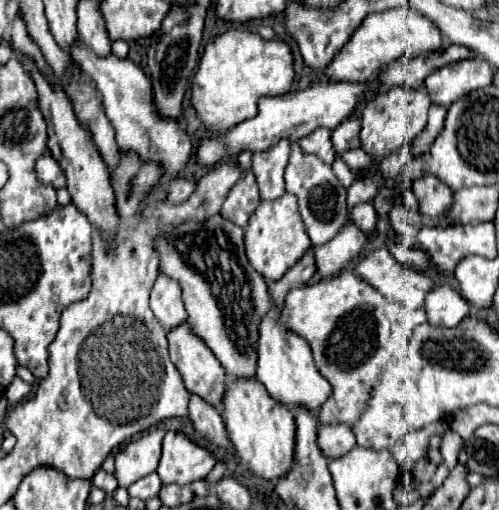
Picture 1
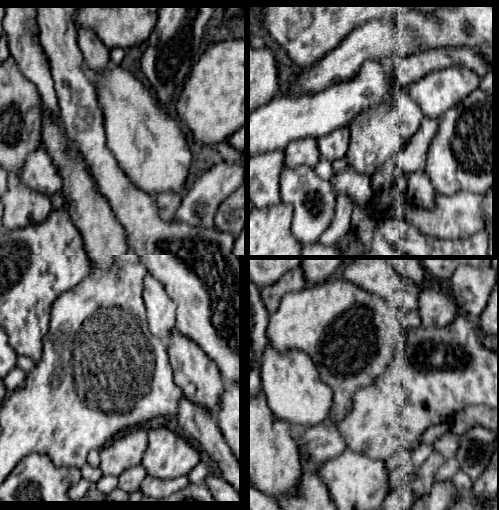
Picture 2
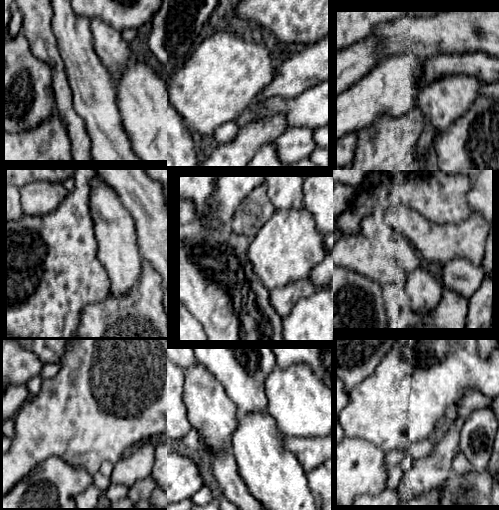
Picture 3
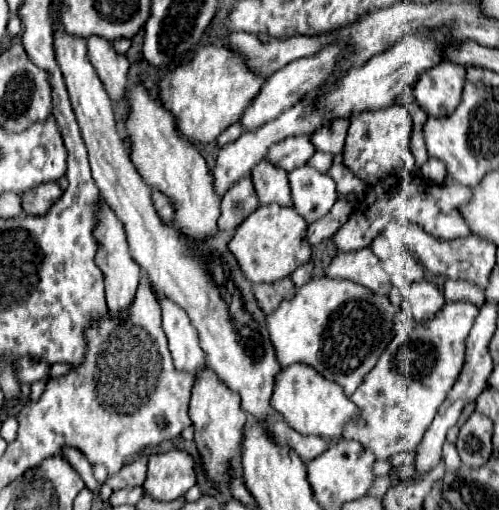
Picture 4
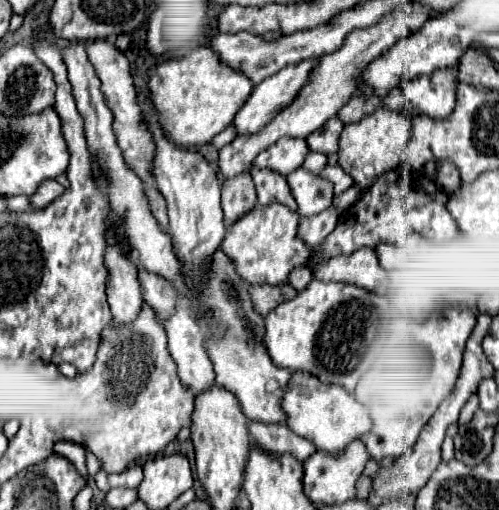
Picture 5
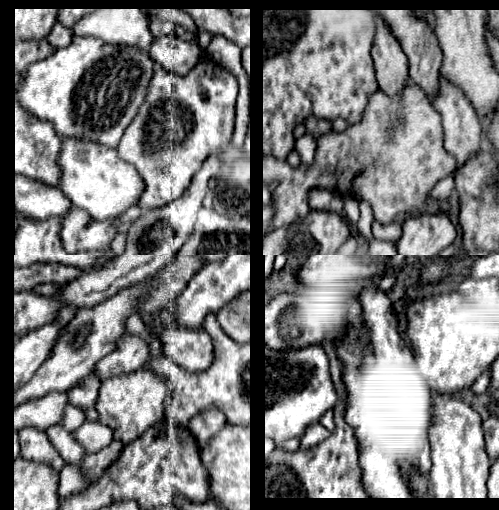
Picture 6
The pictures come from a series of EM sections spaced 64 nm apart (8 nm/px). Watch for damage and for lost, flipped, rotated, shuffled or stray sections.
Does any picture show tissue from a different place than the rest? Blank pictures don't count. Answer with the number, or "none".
none

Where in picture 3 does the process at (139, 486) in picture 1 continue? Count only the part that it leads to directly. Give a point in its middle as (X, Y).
(142, 490)

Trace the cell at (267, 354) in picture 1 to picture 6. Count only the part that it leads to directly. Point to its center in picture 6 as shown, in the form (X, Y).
(91, 174)

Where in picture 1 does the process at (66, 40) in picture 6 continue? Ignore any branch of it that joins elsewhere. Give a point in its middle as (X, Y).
(331, 258)

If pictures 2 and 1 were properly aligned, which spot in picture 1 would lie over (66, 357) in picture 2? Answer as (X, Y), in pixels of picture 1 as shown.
(77, 367)

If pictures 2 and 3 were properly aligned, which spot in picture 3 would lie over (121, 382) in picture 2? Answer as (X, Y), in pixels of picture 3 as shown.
(134, 390)

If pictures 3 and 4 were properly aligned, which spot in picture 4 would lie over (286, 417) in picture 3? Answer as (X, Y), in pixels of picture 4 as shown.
(288, 409)

